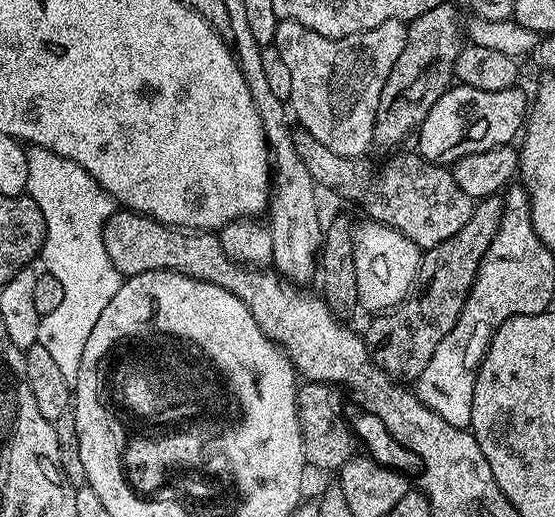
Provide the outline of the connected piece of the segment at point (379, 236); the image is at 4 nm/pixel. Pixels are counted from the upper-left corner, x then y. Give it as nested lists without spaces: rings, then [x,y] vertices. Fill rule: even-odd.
[[[366,221],[354,228],[353,261],[357,265],[358,306],[370,313],[382,313],[396,307],[415,285],[421,249],[409,237],[383,223]]]

